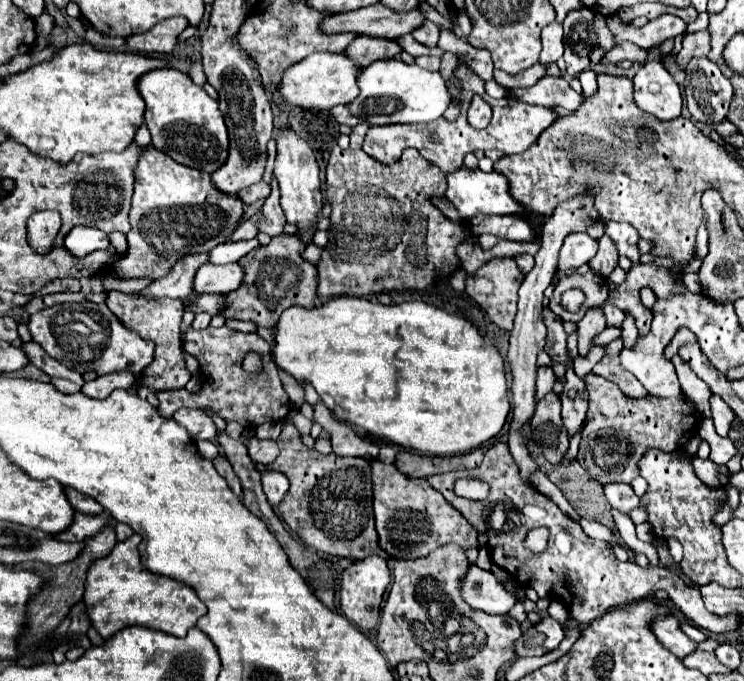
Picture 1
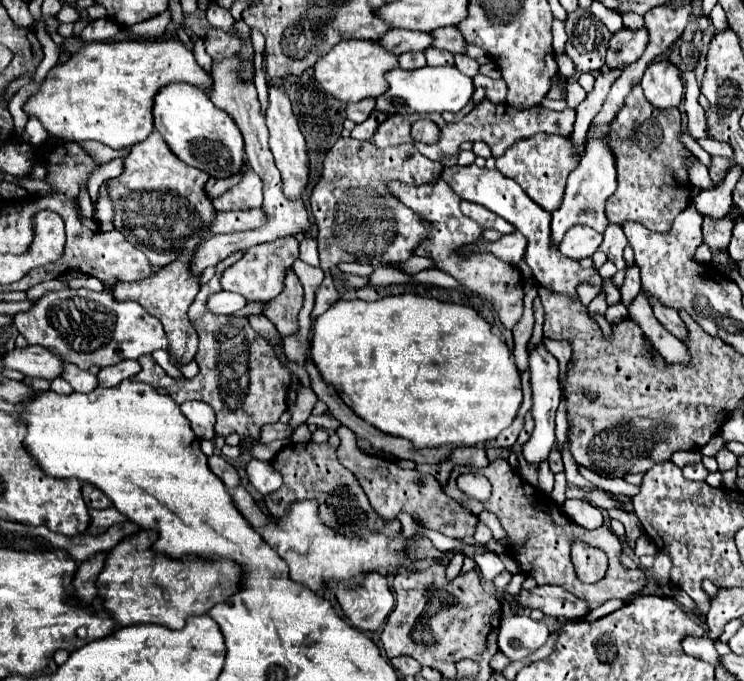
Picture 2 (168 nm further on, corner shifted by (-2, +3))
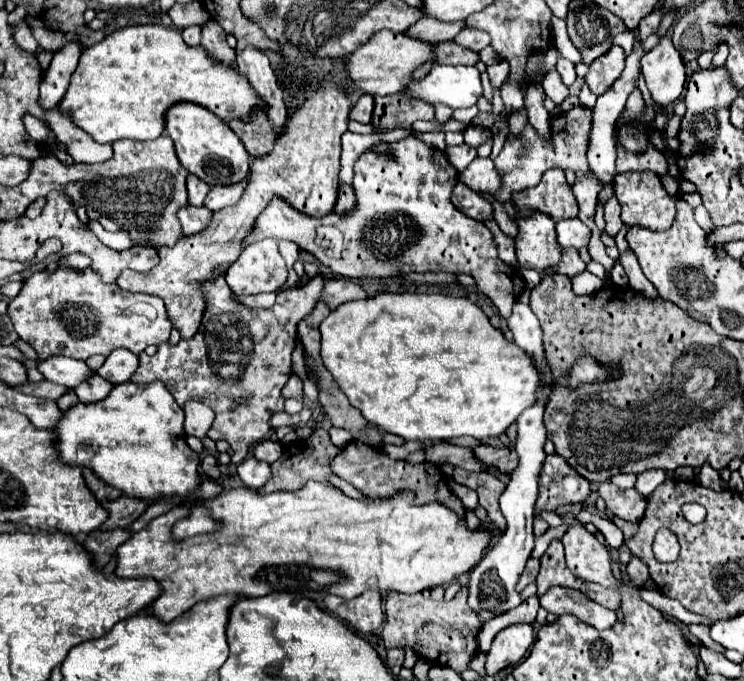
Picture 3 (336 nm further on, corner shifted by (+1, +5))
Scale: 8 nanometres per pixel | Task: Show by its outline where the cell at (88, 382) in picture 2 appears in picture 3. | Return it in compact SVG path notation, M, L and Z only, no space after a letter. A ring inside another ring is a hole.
M93 374L87 380L83 380L79 386L75 386L75 394L79 396L79 402L93 404L103 400L111 392L111 388L113 384L107 384L107 380L103 380L99 374Z

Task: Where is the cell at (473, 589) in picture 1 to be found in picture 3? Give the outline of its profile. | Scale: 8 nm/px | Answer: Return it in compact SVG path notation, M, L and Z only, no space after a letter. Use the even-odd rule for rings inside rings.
M563 586L549 588L543 596L539 596L539 602L547 612L551 612L555 616L573 614L581 622L591 624L599 630L611 628L617 620L613 610L607 610L607 608L595 604L583 592L575 592L571 588L563 588Z

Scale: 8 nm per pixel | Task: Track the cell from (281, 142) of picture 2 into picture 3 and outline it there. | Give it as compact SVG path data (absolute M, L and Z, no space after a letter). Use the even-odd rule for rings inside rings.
M247 48L237 56L237 68L247 76L255 92L263 98L267 104L267 116L271 122L271 128L275 136L283 136L285 126L287 126L287 108L283 102L283 94L277 86L275 72L271 70L269 58L263 50L257 48Z

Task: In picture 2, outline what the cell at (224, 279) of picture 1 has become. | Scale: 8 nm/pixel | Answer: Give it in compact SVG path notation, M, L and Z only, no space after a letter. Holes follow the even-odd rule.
M284 236L274 242L258 244L252 246L250 250L244 252L244 258L240 258L234 266L230 266L222 274L222 288L230 292L242 294L246 300L260 300L260 302L270 302L284 290L284 278L294 260L298 258L298 242L294 236Z

